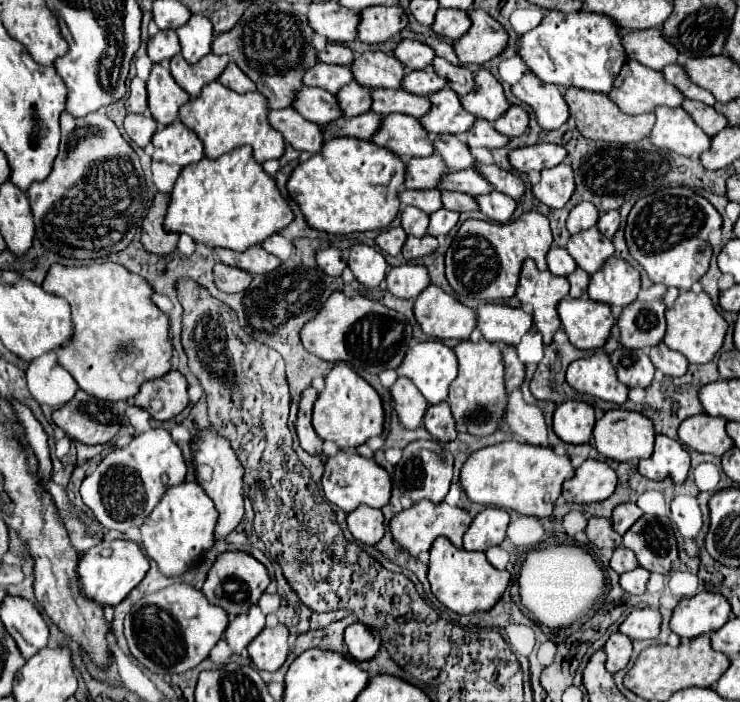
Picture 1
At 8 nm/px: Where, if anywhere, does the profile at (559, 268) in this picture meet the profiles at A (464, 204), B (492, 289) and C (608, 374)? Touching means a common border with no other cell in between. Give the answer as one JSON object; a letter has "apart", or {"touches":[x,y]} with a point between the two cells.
{"A":"apart","B":{"touches":[546,257]},"C":"apart"}

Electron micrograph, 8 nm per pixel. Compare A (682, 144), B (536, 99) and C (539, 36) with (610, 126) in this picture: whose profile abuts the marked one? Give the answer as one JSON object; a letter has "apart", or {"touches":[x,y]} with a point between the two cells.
{"A":{"touches":[653,124]},"B":{"touches":[565,102]},"C":{"touches":[585,89]}}

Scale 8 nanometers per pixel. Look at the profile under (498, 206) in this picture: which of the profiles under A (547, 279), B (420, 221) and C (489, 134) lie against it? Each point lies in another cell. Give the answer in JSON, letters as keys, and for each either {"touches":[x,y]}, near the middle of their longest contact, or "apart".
{"A":"apart","B":"apart","C":"apart"}

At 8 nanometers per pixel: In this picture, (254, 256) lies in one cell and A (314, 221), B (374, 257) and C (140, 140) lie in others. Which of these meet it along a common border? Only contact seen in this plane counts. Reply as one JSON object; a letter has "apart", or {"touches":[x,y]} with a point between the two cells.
{"A":"apart","B":"apart","C":"apart"}

